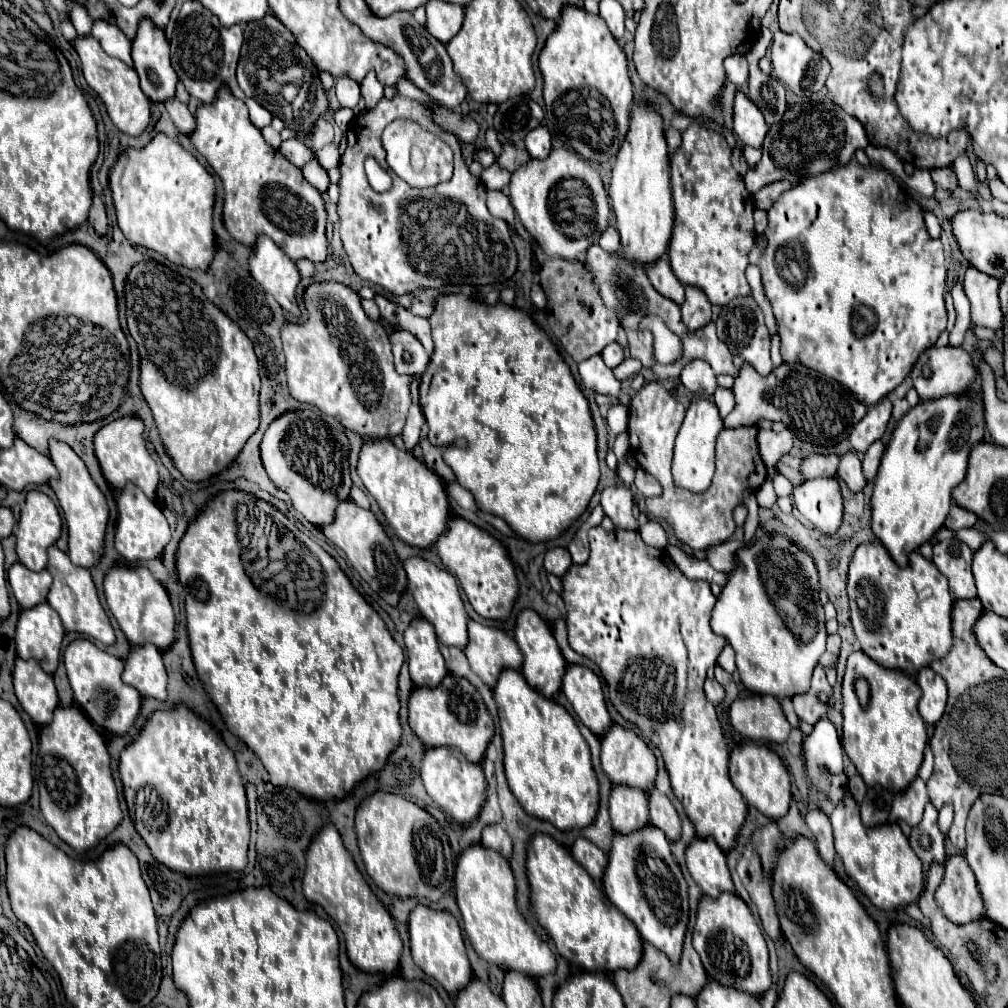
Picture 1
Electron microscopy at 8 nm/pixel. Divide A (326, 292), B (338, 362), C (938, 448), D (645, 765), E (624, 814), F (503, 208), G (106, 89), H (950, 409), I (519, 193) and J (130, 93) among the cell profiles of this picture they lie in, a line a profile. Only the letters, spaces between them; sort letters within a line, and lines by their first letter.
A B
C H
D
E
F
G J
I

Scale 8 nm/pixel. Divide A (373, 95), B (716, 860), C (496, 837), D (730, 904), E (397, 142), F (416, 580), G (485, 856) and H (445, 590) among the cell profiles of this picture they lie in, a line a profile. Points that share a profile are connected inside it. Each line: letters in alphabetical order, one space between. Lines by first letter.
A
B
C
D
E
F H
G

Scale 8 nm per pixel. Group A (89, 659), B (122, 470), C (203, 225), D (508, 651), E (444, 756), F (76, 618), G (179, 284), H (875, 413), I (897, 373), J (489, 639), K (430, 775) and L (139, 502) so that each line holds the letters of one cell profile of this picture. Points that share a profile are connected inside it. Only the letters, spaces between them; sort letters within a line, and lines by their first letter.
A
B
C
D J
E K
F
G
H
I
L

